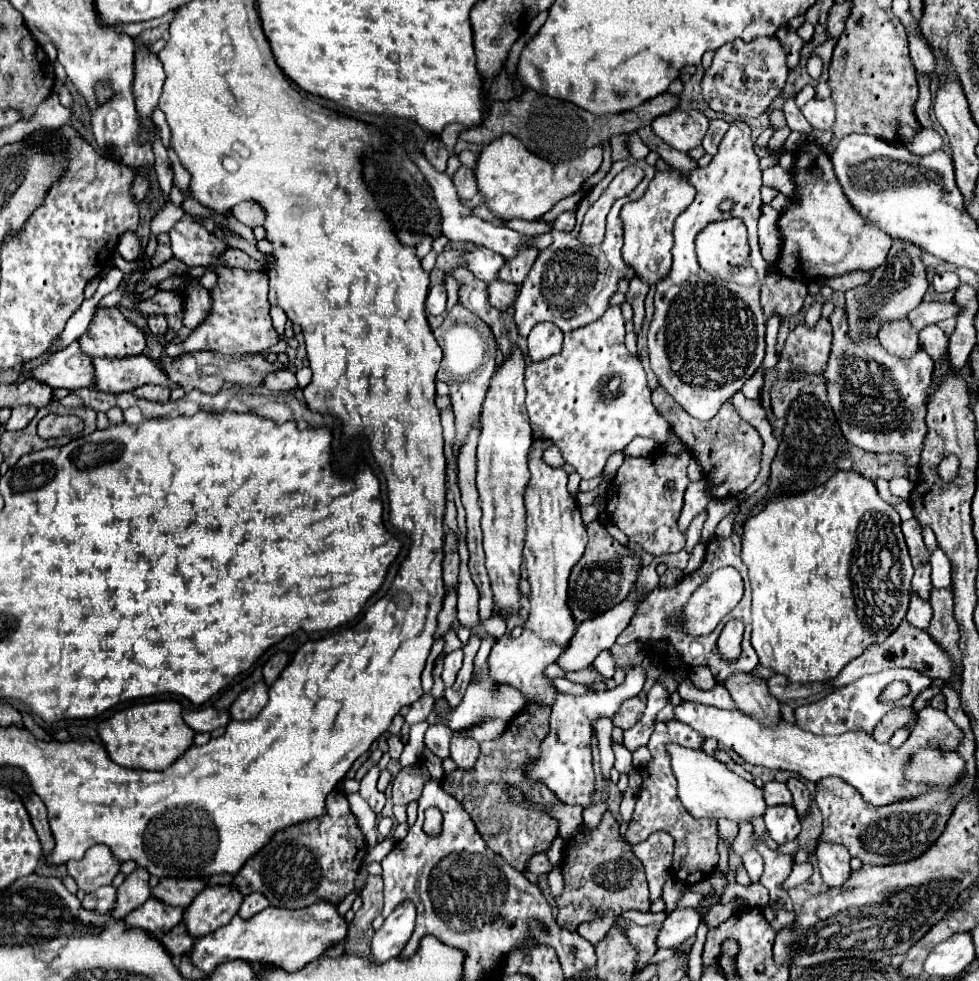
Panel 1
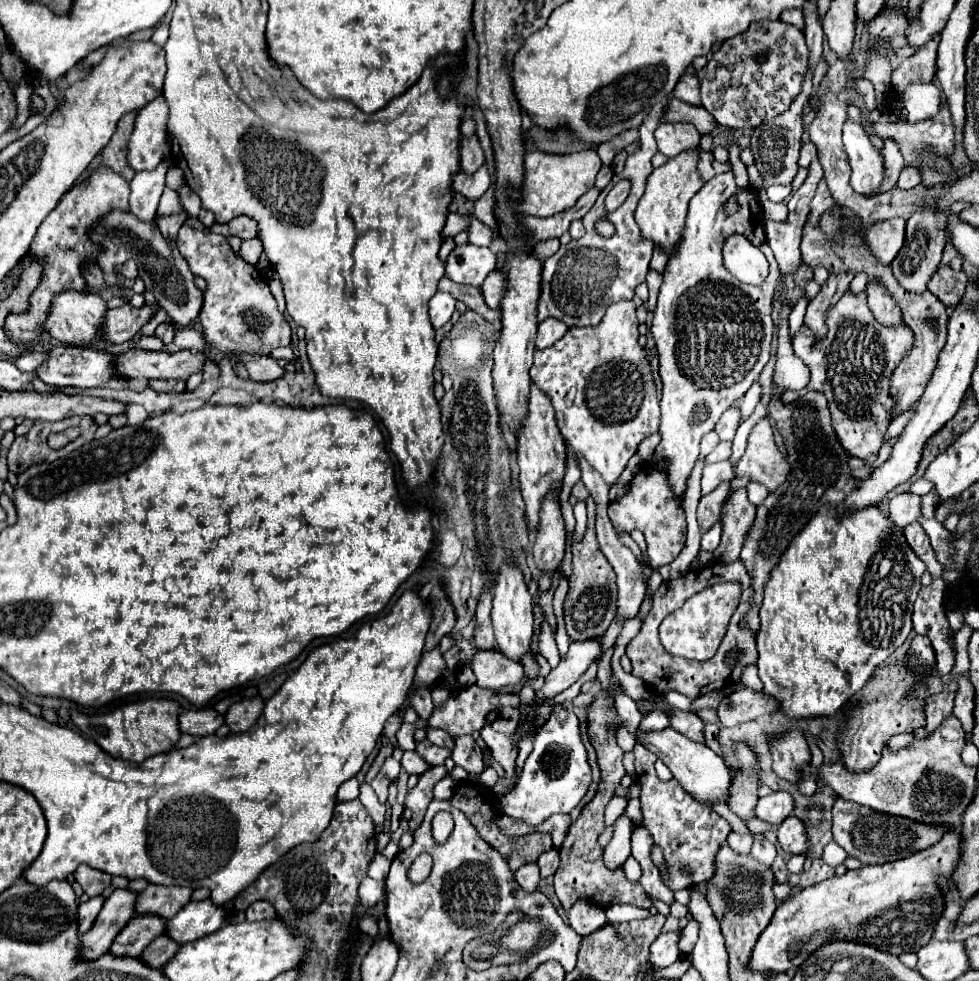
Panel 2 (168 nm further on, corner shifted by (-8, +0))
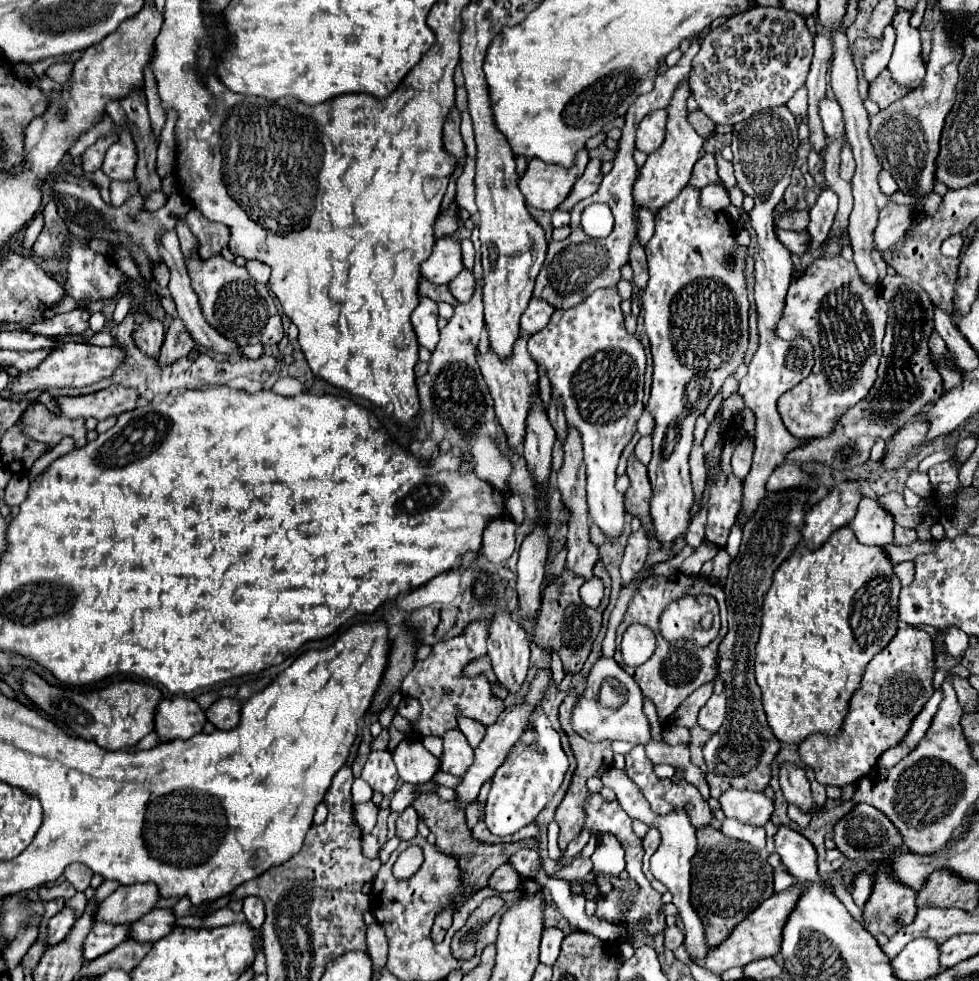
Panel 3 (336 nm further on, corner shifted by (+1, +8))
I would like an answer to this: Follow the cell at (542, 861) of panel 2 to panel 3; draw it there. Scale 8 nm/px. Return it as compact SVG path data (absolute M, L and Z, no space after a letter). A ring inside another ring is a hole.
M523 848L523 850L515 852L515 854L509 858L509 864L511 864L519 874L531 876L531 878L533 878L535 882L539 882L541 886L547 884L547 876L543 874L541 858L539 858L539 852L537 852L537 850Z

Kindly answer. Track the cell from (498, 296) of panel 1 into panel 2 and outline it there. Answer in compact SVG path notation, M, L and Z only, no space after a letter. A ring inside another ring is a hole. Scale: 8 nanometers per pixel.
M494 270L488 274L488 278L482 284L482 292L486 298L486 304L490 308L500 308L500 300L504 298L504 288L506 288L506 280L504 280L504 272L502 270Z

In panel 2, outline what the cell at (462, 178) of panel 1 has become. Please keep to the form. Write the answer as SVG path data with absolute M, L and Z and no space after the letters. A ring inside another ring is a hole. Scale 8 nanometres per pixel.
M476 136L462 138L460 158L462 158L462 170L464 170L466 176L472 176L484 164L484 152L482 152Z

